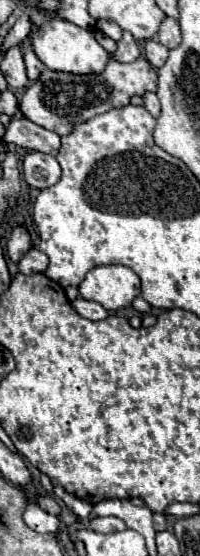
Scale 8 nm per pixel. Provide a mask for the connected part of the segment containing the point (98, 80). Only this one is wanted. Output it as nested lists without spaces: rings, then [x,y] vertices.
[[[139,57],[135,63],[117,63],[109,61],[105,71],[99,75],[69,75],[45,69],[41,77],[25,91],[19,101],[19,111],[33,123],[55,131],[57,135],[67,135],[71,127],[107,113],[113,107],[125,107],[133,95],[143,97],[145,93],[157,91],[157,71],[145,57]]]

